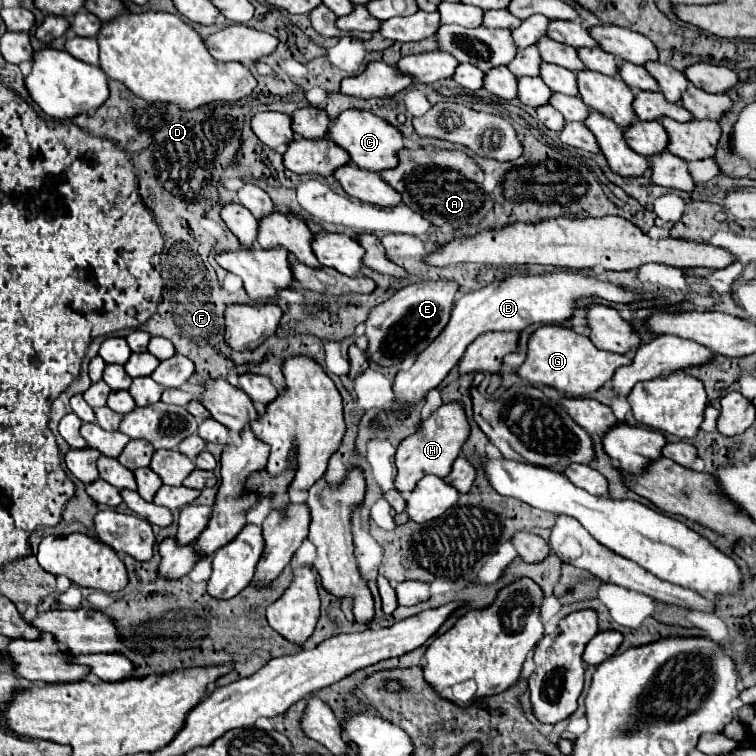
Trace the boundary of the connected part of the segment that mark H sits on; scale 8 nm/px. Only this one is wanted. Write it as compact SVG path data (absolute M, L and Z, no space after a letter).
M453 401L453 403L445 403L441 405L429 419L421 421L419 429L409 435L407 439L403 439L397 447L397 455L395 455L395 465L397 465L397 479L395 479L395 487L401 493L413 491L415 485L419 483L419 479L423 479L425 475L437 475L437 477L447 477L447 473L453 467L453 461L459 457L463 443L467 441L471 433L471 425L467 421L463 403Z

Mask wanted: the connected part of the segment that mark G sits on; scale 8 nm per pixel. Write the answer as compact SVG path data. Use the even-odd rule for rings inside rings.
M543 325L527 341L527 357L517 375L529 383L543 383L557 389L565 397L587 397L609 381L617 367L629 365L631 359L621 353L599 351L589 337L579 335L561 325Z

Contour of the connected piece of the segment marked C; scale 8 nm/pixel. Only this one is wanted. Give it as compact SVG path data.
M357 109L343 111L333 121L329 135L339 147L347 149L353 163L357 163L361 169L367 169L367 171L373 171L373 173L381 173L385 169L397 167L397 163L399 163L397 153L405 147L403 133L397 127L393 127L385 119L381 119L381 117L377 117L369 111L357 111Z

